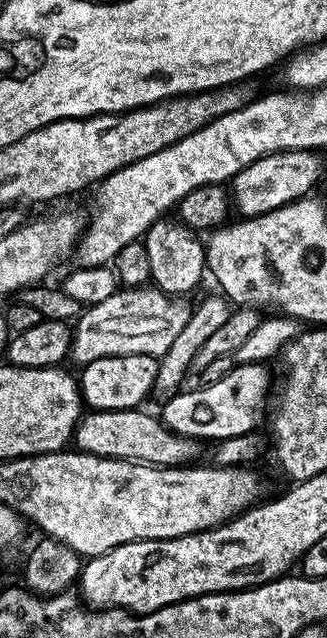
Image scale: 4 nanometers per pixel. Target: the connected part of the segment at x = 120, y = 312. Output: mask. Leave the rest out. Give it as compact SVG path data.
M148 285L136 288L121 288L101 303L90 305L76 319L72 327L71 358L83 367L91 360L103 356L123 356L124 354L152 354L160 356L171 348L175 336L179 336L183 324L187 324L191 313L184 301L174 300L162 290Z

